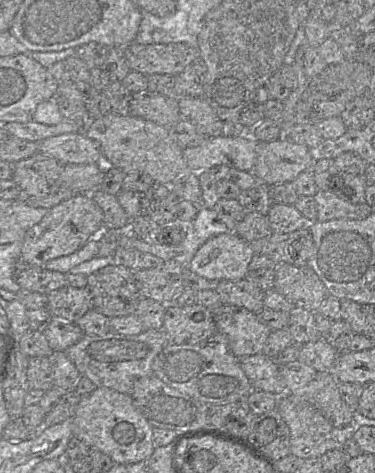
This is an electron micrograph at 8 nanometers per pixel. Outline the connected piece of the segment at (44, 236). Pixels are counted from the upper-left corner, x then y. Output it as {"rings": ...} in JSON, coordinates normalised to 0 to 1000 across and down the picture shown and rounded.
{"rings":[[[195,412],[133,440],[109,467],[72,488],[56,512],[56,545],[77,558],[117,562],[131,550],[213,529],[275,484],[275,448],[245,414]]]}

